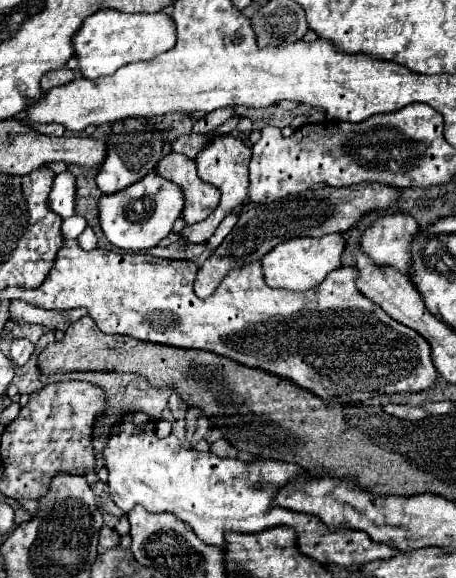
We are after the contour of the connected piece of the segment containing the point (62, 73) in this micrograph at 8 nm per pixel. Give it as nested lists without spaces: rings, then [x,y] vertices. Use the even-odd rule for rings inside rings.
[[[65,66],[59,68],[59,70],[51,70],[51,72],[47,72],[47,74],[41,78],[41,90],[43,90],[43,92],[49,92],[51,88],[61,86],[61,84],[67,84],[67,82],[71,82],[73,78],[77,78],[77,72],[65,68]]]

